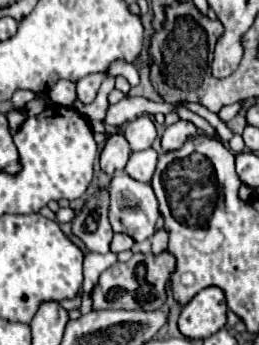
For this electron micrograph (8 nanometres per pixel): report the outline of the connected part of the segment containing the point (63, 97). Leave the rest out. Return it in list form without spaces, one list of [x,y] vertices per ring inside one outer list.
[[[59,80],[55,88],[51,88],[49,98],[59,106],[72,106],[74,103],[74,83],[69,80]]]

